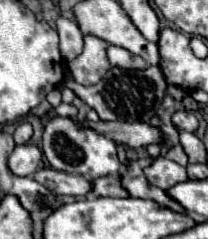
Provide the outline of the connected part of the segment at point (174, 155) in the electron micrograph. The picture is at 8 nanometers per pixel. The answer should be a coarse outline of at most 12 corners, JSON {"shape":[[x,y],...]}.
{"shape":[[180,144],[166,152],[168,160],[182,166],[188,164],[188,156]]}

